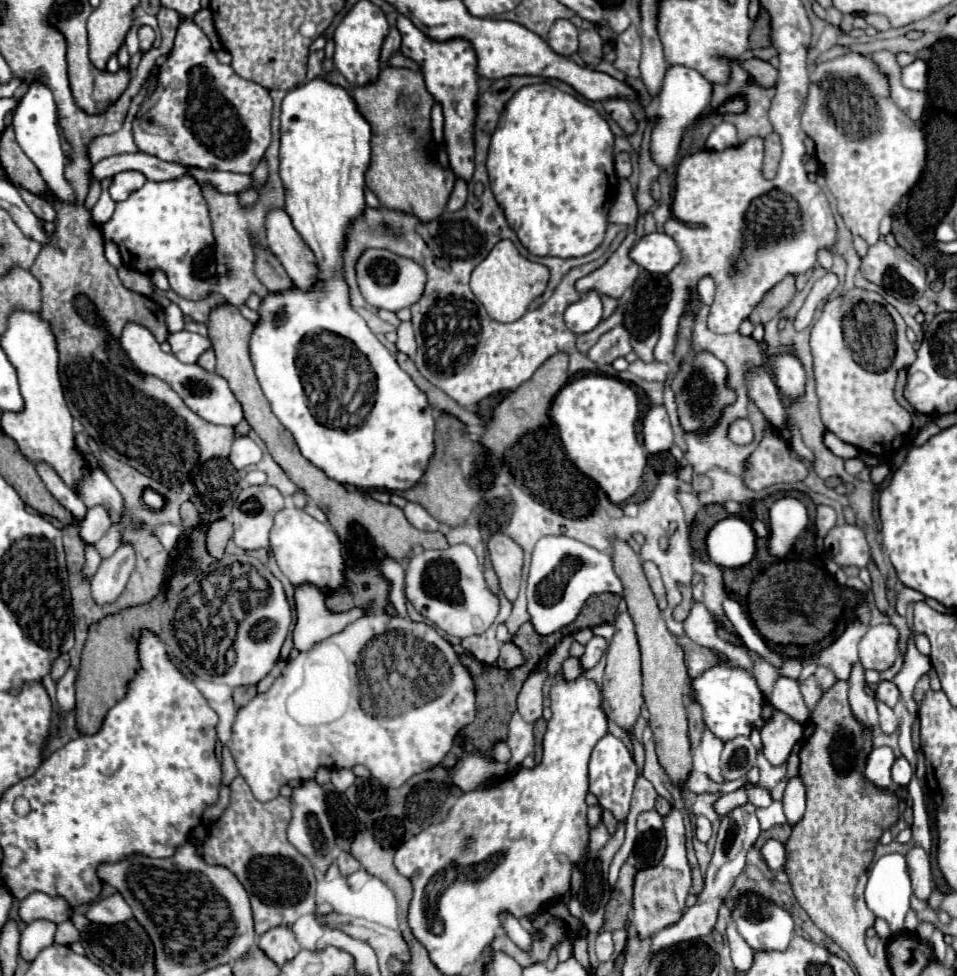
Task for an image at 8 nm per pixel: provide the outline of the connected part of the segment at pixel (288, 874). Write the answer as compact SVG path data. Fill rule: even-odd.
M237 776L229 788L231 802L221 818L209 828L197 854L207 864L229 868L245 886L251 898L255 932L259 936L281 924L293 926L297 918L315 912L315 872L309 860L305 860L285 836L291 816L291 800L277 796L275 800L259 802L253 798L241 776Z

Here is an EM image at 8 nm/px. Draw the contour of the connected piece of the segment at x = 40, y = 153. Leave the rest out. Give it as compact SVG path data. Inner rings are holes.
M41 82L31 84L29 92L23 96L23 100L19 102L17 110L15 110L15 118L13 118L13 128L17 134L17 142L21 146L21 150L33 160L33 164L39 168L41 176L45 178L47 186L65 202L73 200L73 190L69 186L69 182L65 180L63 168L65 168L65 154L61 150L61 138L59 138L59 130L57 130L57 108L55 108L55 100L53 94L49 92L49 88Z

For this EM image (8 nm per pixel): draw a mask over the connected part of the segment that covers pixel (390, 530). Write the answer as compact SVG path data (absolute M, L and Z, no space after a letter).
M233 304L215 306L209 314L207 330L209 330L209 340L217 358L215 372L229 382L231 392L237 396L237 400L243 406L245 420L249 422L249 426L265 442L269 454L273 456L273 460L277 460L277 464L281 464L289 480L293 480L293 484L297 484L309 496L309 500L313 500L319 506L327 506L329 510L327 518L343 544L343 556L347 564L347 584L339 588L337 592L331 592L325 606L331 612L345 612L355 606L371 606L371 610L385 608L387 598L389 598L389 582L383 576L379 576L377 564L383 556L391 556L399 562L407 558L413 552L415 544L419 542L419 530L415 530L405 520L405 514L401 508L393 504L381 504L361 490L349 492L343 484L331 480L323 470L315 468L309 460L301 456L291 432L277 420L277 416L273 416L269 402L265 400L257 384L251 360L249 360L249 332L253 330L253 324L241 316L237 306Z

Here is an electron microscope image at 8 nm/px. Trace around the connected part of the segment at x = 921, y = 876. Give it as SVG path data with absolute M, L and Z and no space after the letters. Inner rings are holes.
M913 846L907 854L907 870L909 870L909 878L913 884L913 894L921 900L929 900L931 894L931 864L929 864L929 856L925 854L925 850L921 846Z

